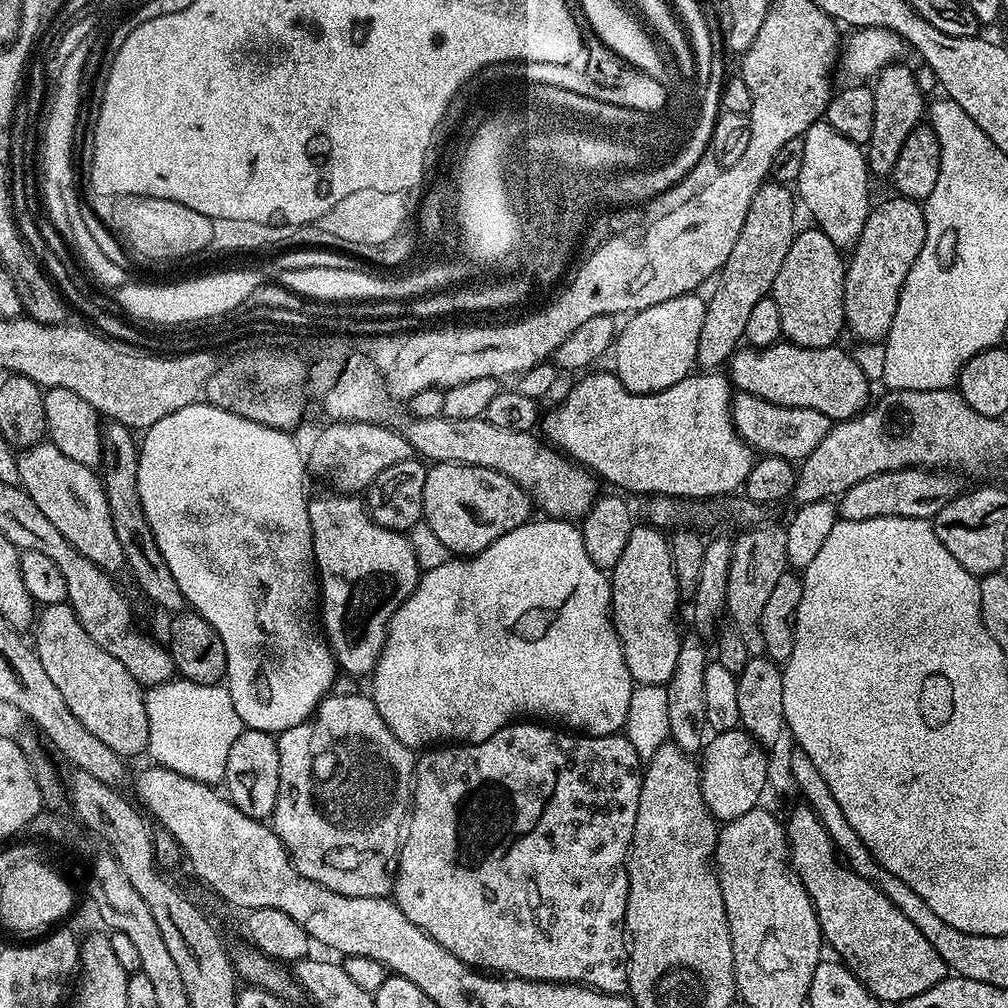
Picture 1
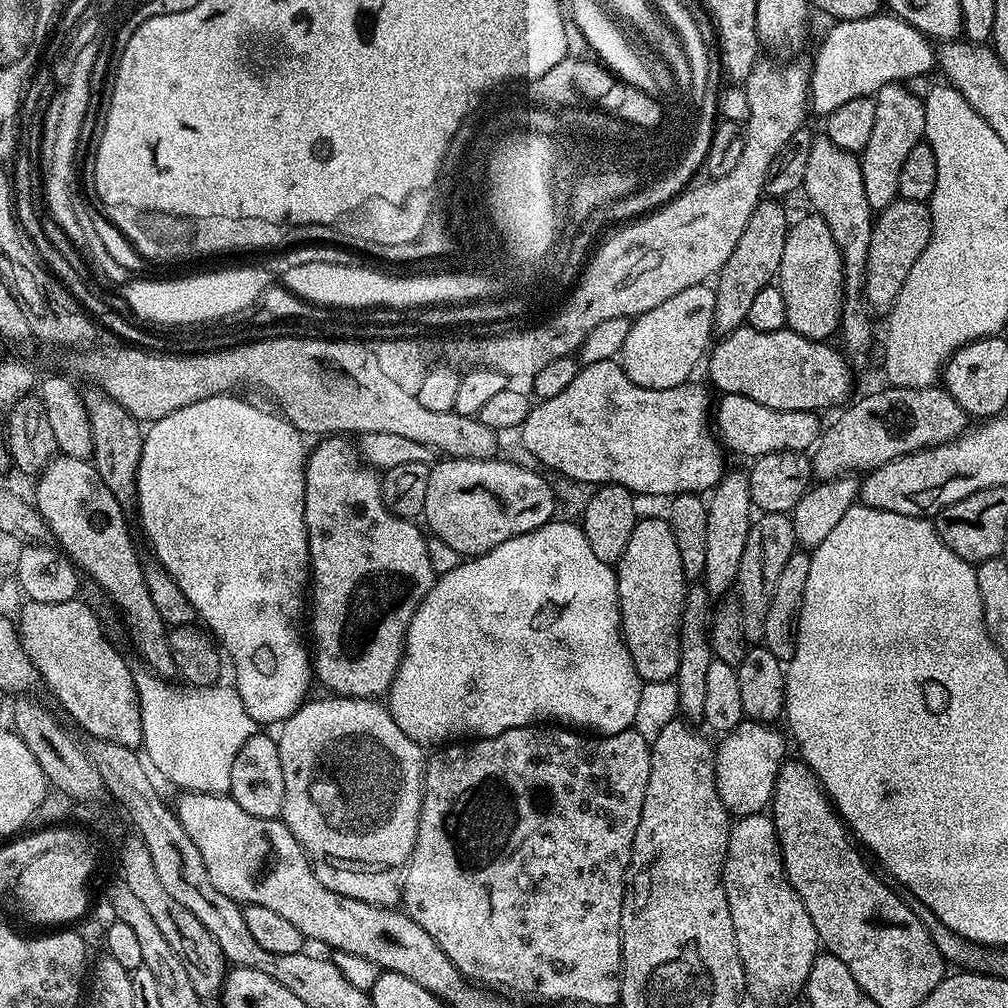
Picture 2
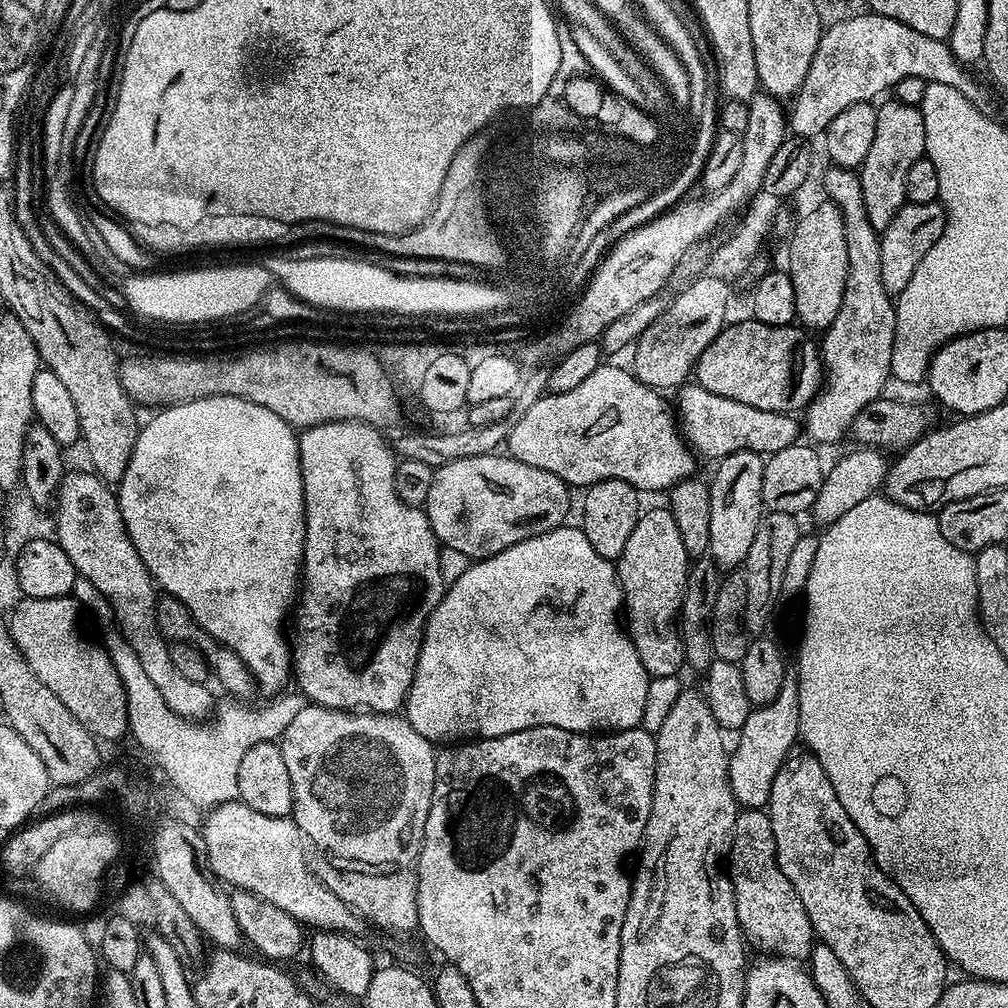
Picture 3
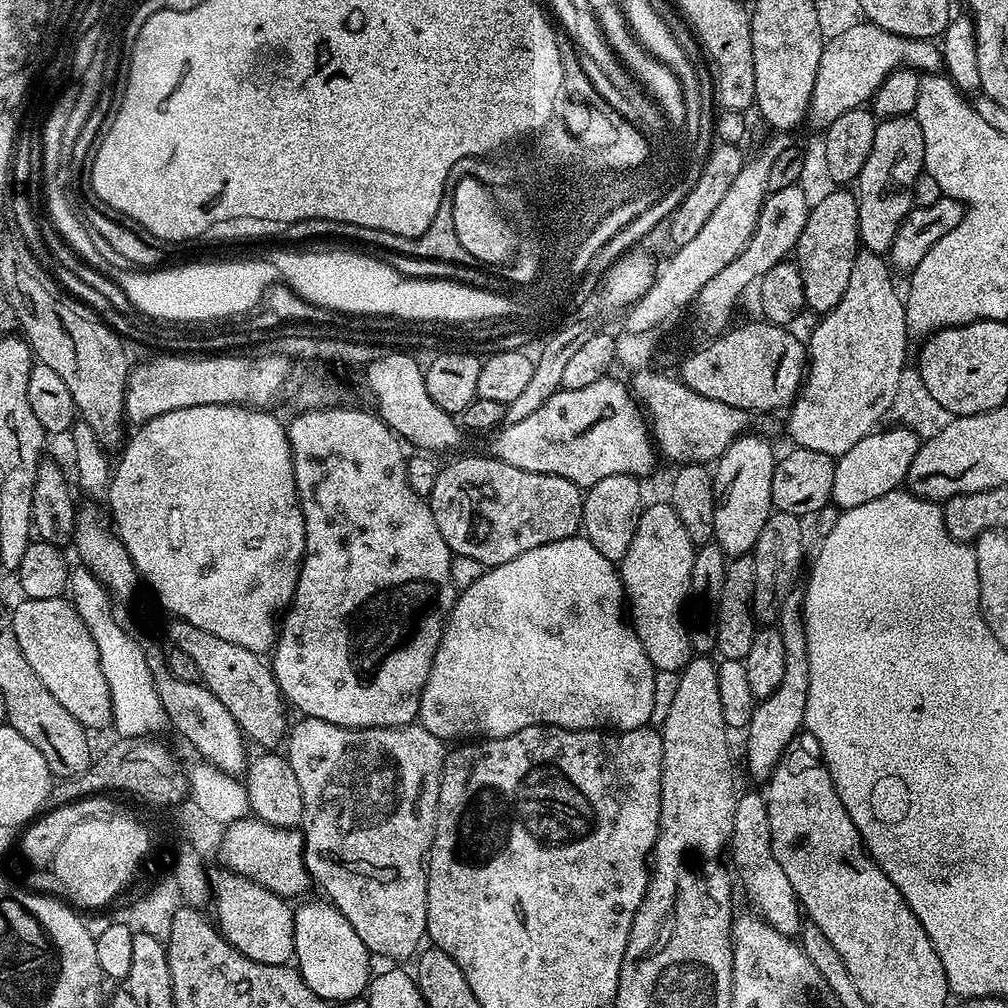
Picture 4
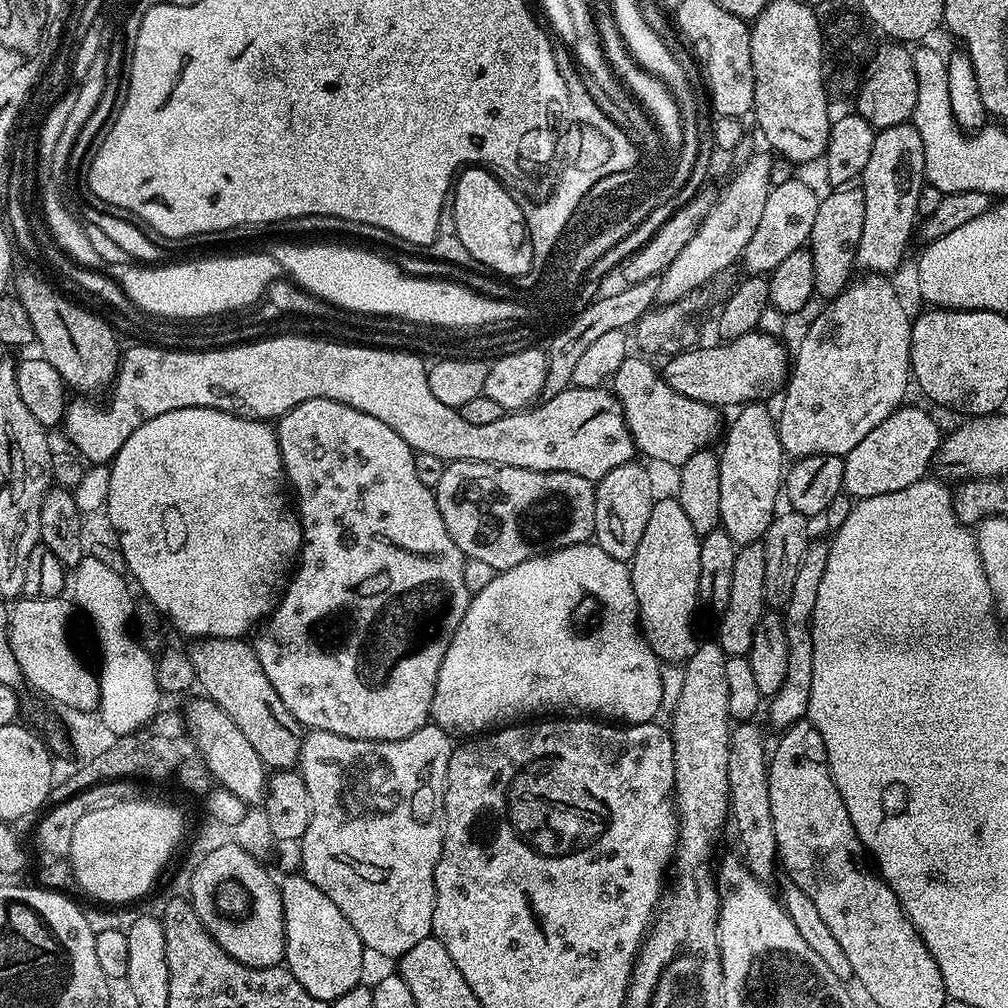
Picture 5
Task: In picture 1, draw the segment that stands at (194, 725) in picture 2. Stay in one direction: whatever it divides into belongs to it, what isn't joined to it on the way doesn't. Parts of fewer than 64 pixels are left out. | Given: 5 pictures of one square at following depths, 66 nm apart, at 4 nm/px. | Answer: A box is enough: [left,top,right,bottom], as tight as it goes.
[144,678,245,785]

